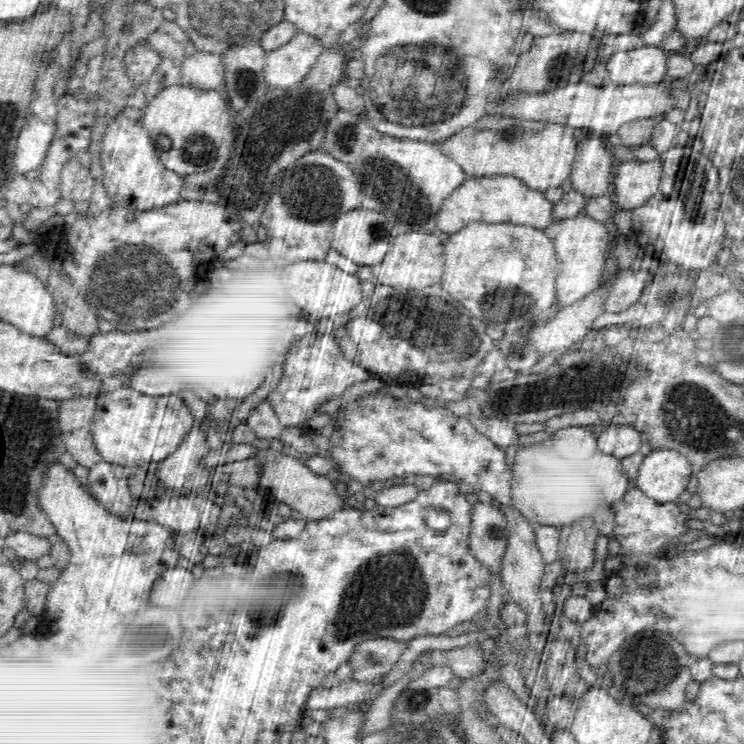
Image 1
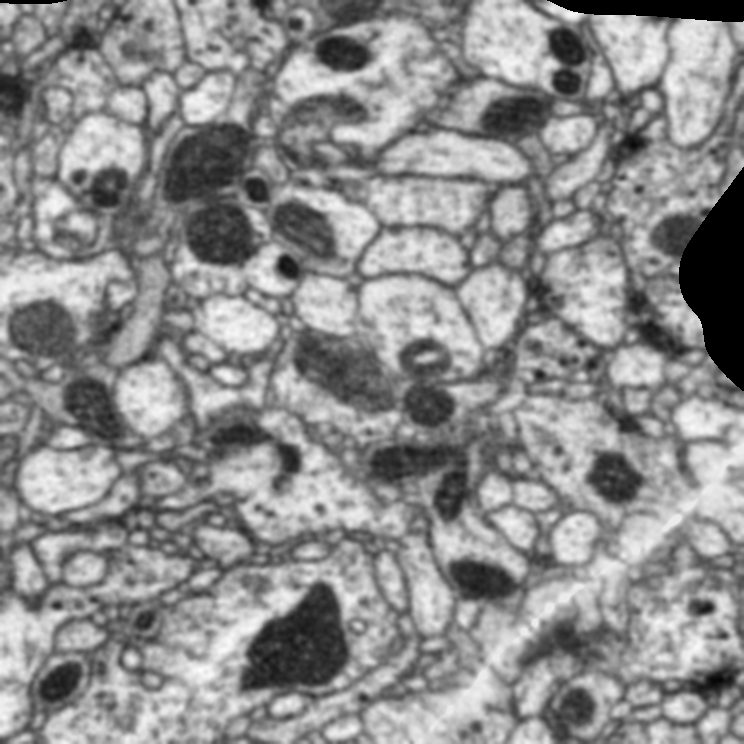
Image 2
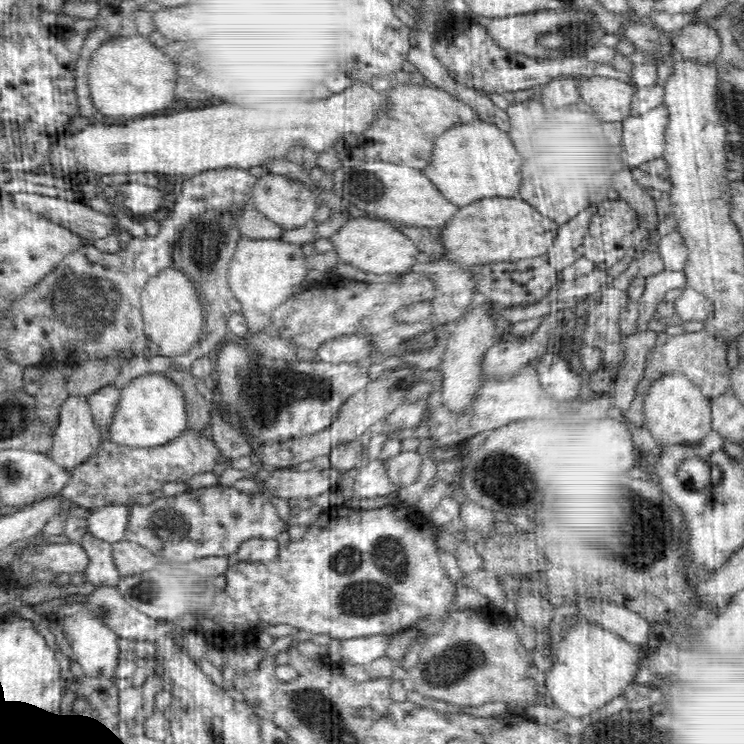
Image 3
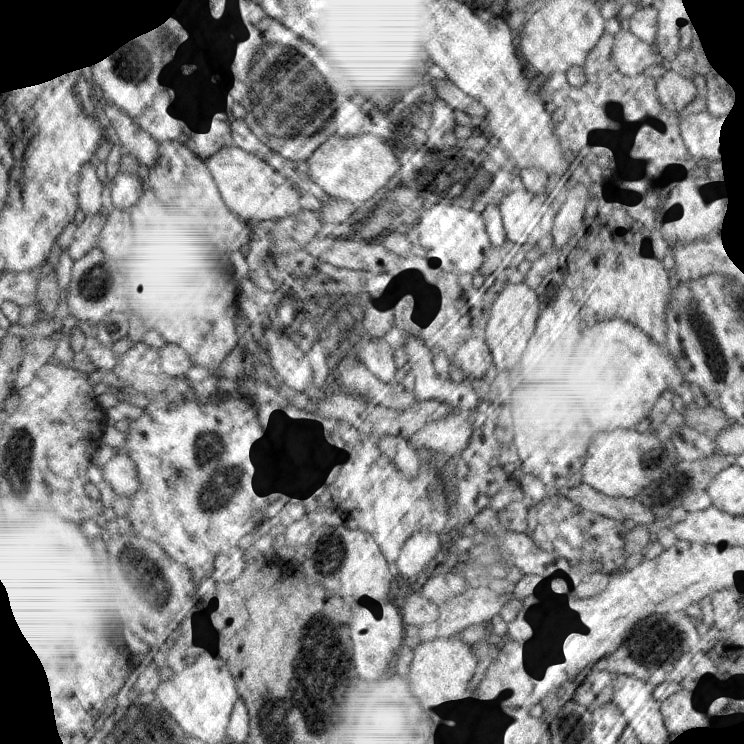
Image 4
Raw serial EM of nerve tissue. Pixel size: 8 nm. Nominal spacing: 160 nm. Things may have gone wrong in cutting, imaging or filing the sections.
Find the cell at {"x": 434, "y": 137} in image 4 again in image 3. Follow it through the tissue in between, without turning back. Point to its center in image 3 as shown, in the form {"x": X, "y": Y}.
{"x": 138, "y": 198}

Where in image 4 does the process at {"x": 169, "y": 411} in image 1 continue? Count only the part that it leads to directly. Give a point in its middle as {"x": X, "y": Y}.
{"x": 253, "y": 191}

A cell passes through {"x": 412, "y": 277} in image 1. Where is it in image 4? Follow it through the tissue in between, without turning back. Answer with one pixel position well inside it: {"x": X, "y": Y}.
{"x": 513, "y": 318}

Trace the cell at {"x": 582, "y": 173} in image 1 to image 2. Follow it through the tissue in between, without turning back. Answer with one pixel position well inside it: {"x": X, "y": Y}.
{"x": 511, "y": 212}

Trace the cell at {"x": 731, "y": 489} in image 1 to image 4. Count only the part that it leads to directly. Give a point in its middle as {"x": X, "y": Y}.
{"x": 443, "y": 668}

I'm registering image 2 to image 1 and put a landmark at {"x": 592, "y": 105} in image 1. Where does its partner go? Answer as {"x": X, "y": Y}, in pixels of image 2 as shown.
{"x": 513, "y": 163}

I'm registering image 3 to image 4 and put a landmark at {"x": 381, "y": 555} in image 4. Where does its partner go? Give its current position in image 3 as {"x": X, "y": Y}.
{"x": 538, "y": 415}

